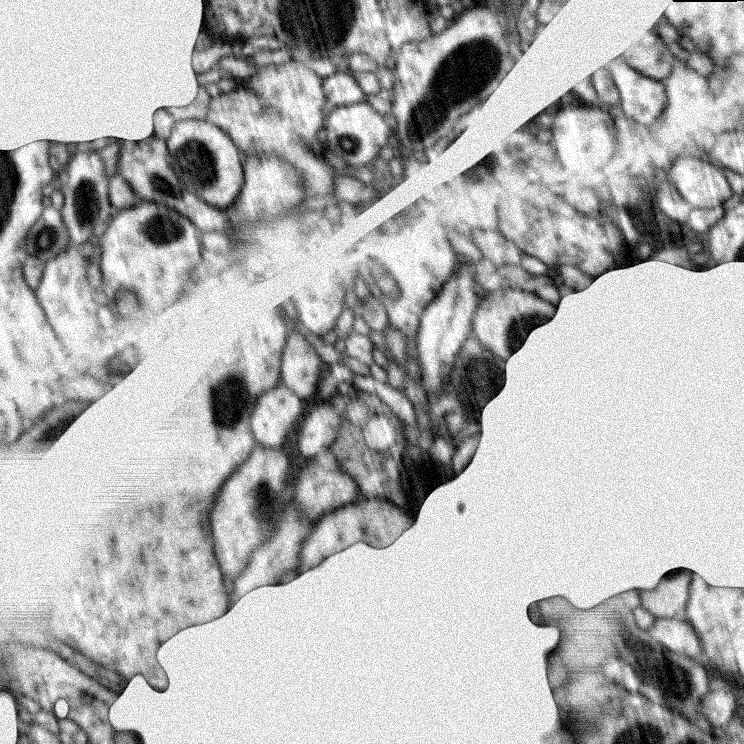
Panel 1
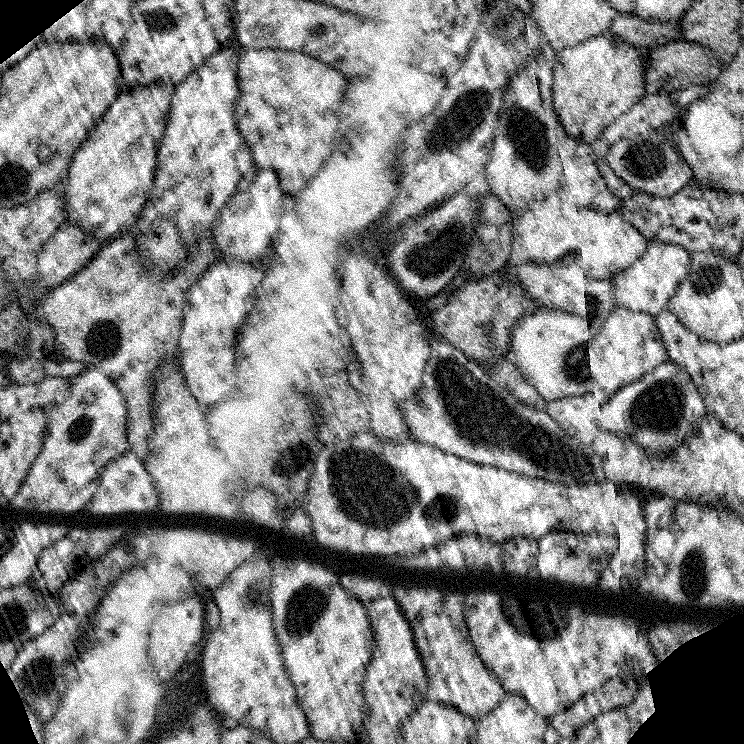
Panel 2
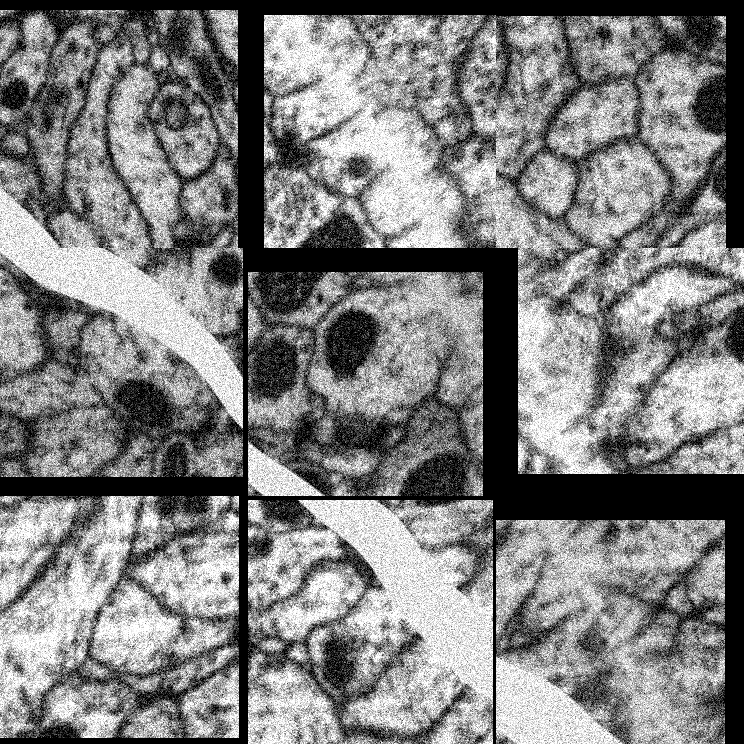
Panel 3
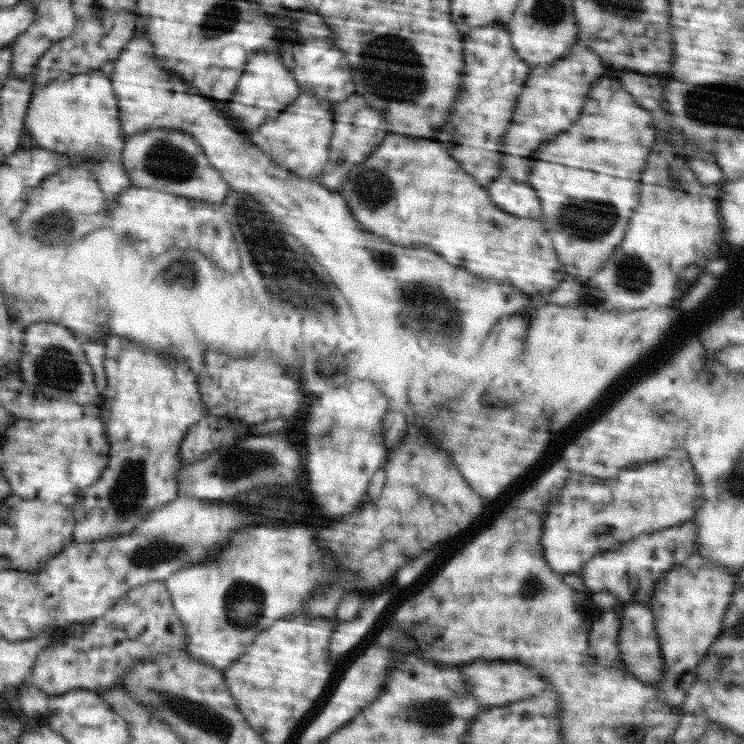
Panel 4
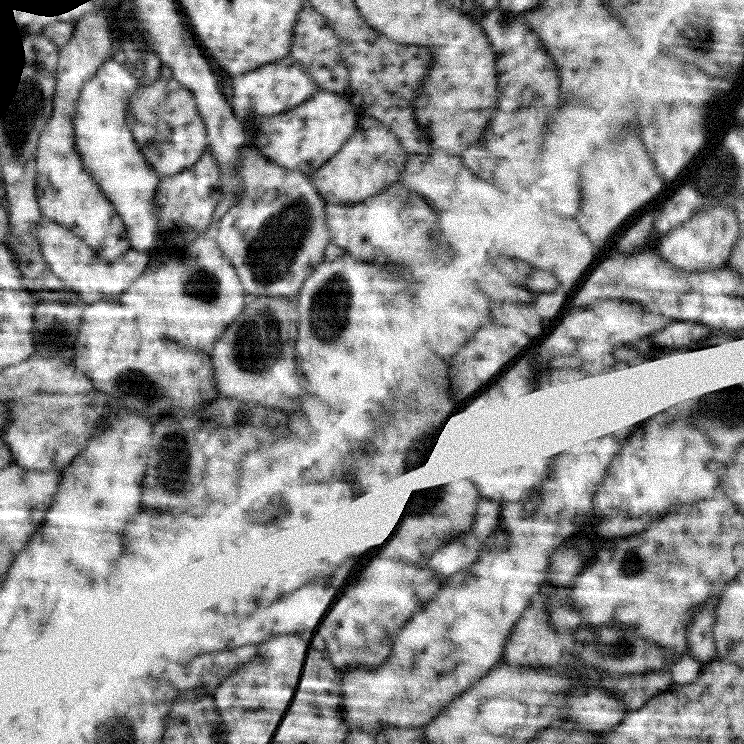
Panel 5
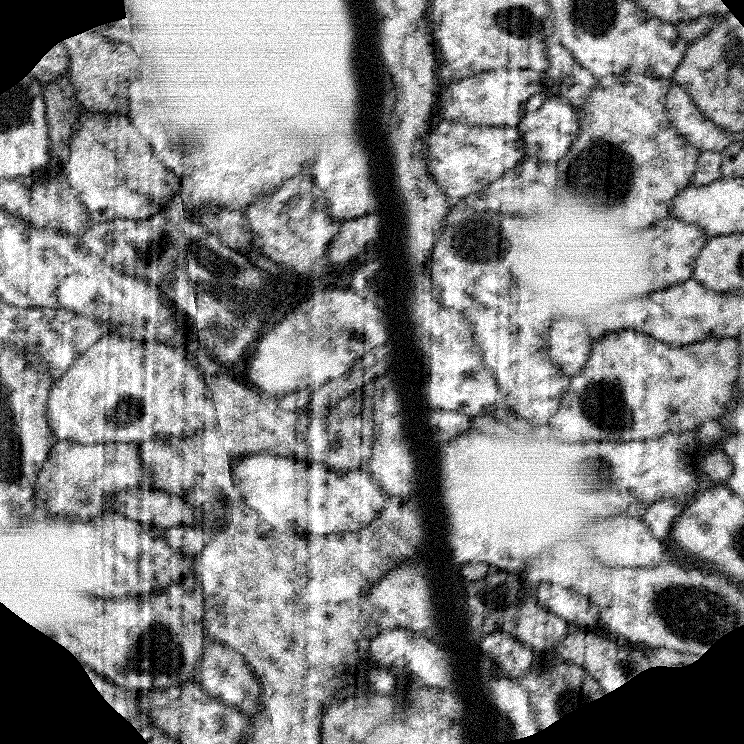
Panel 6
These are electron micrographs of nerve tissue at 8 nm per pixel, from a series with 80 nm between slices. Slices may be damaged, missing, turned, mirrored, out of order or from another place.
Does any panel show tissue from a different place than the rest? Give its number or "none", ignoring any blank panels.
1

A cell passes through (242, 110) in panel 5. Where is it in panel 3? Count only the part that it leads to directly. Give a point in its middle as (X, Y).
(320, 107)

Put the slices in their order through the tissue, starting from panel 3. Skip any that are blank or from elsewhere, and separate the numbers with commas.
3, 5, 2, 4, 6

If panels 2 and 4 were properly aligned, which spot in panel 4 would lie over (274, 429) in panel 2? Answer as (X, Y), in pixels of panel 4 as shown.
(498, 432)

